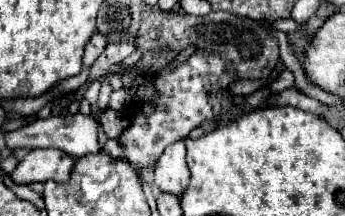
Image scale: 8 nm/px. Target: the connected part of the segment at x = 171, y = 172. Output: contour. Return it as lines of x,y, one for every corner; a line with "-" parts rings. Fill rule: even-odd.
165,148
155,166
155,184
169,194
181,196
189,184
189,168
185,162
185,148

